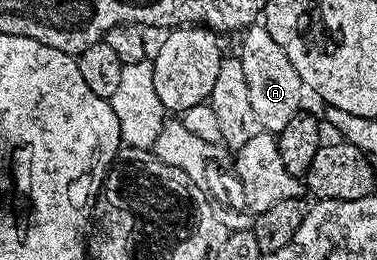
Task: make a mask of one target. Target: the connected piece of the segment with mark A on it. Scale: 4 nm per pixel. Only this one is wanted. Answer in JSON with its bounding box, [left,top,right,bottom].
[240,24,304,136]

